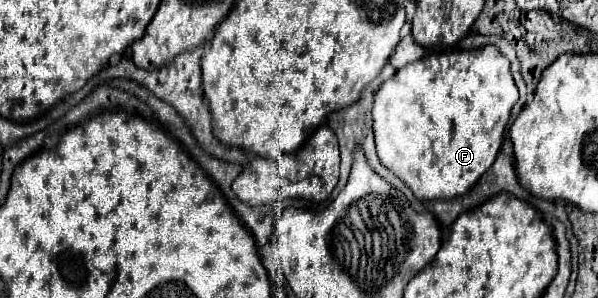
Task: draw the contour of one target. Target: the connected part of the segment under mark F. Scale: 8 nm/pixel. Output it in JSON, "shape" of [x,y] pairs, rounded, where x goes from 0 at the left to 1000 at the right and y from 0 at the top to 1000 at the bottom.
{"shape":[[[829,151],[803,164],[756,171],[739,185],[712,185],[696,211],[682,211],[645,265],[625,319],[625,466],[635,547],[656,574],[692,648],[696,668],[759,668],[783,648],[833,527],[853,366],[866,339],[866,299],[853,245],[853,205]]]}

